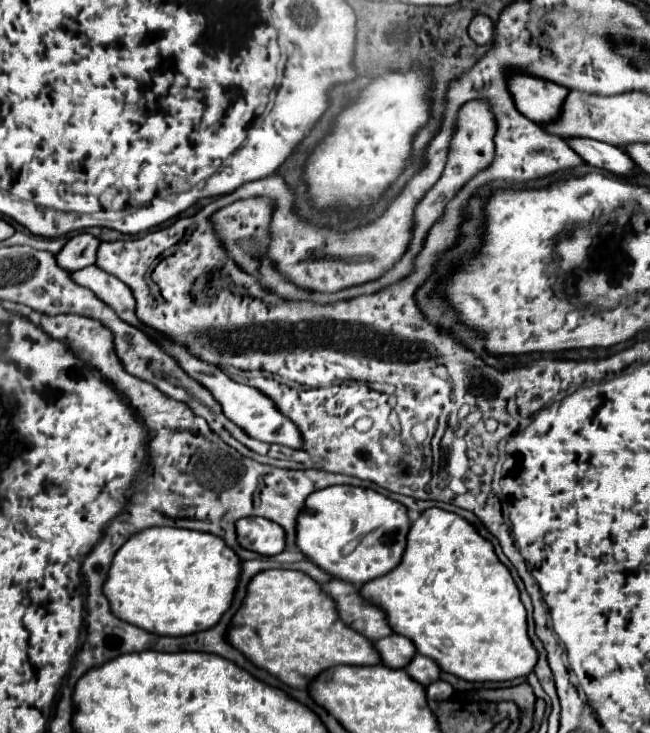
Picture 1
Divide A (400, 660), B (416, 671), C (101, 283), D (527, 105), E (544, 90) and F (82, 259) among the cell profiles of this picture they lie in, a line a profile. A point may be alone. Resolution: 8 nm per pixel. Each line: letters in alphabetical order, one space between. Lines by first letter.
A
B
C
D E
F

